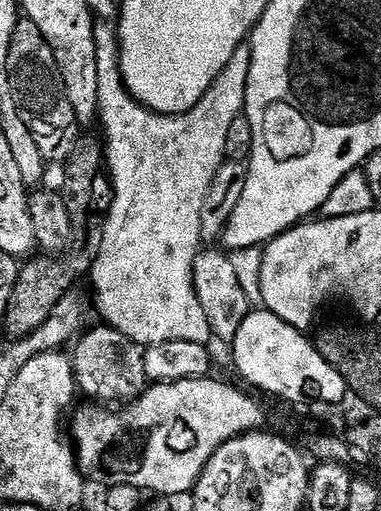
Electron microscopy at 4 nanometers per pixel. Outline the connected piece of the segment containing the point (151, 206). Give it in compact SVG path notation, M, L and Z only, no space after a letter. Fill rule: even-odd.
M96 22L95 24L95 44L97 45L97 97L99 98L98 122L103 122L103 131L107 134L105 138L105 167L111 170L111 183L113 185L113 201L101 227L99 246L96 248L95 260L89 272L95 289L93 293L93 307L99 310L99 315L104 324L129 337L134 343L146 349L153 345L161 345L169 341L193 341L194 343L210 344L213 336L209 317L205 317L205 309L201 309L199 298L195 292L195 258L199 256L201 250L201 209L205 205L205 198L212 187L213 177L219 172L220 167L225 162L225 145L229 128L235 119L244 114L247 106L247 86L249 85L249 65L252 63L252 51L250 44L243 44L238 47L236 53L230 58L225 69L213 81L213 85L205 93L201 101L191 111L186 111L183 115L159 115L155 111L150 111L148 107L140 105L133 96L128 93L127 87L123 83L123 74L119 68L119 36L116 26L112 22Z

